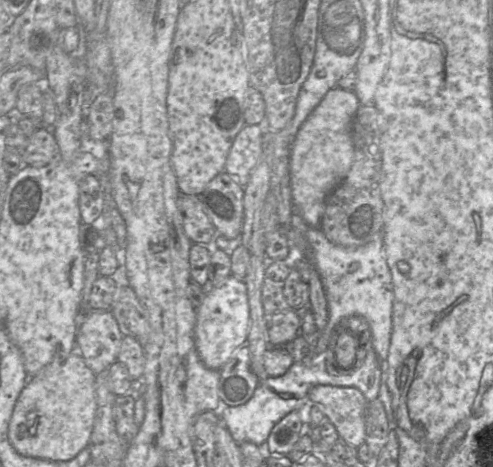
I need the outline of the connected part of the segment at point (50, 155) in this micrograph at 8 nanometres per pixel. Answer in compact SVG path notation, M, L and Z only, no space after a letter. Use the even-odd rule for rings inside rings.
M41 127L29 137L23 161L25 165L42 167L59 157L59 153L59 146L52 129Z

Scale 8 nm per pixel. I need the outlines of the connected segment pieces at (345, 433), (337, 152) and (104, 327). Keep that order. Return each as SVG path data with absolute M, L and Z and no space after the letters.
M318 385L310 389L308 402L317 406L334 425L340 440L344 442L345 445L358 448L365 443L365 411L367 400L357 388Z
M338 86L332 88L300 126L290 147L292 203L310 227L320 228L327 197L344 180L352 165L352 121L359 107L355 92Z
M91 310L81 318L76 349L86 365L99 374L117 361L123 336L110 310Z

